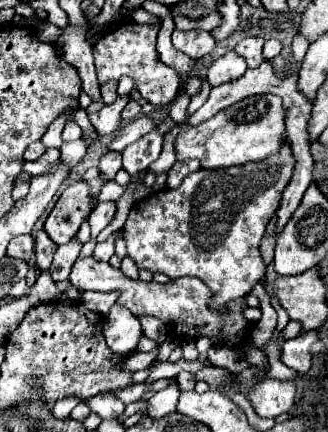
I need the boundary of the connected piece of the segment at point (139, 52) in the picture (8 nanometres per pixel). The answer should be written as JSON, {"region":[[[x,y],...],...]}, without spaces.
{"region":[[[158,19],[152,25],[140,25],[136,21],[118,21],[118,25],[114,25],[112,31],[104,33],[92,47],[98,83],[104,85],[108,79],[120,81],[120,77],[126,75],[134,79],[140,95],[148,103],[154,103],[154,105],[170,103],[176,97],[182,79],[172,67],[158,59],[156,41],[158,41],[160,27],[162,27],[162,19]]]}

